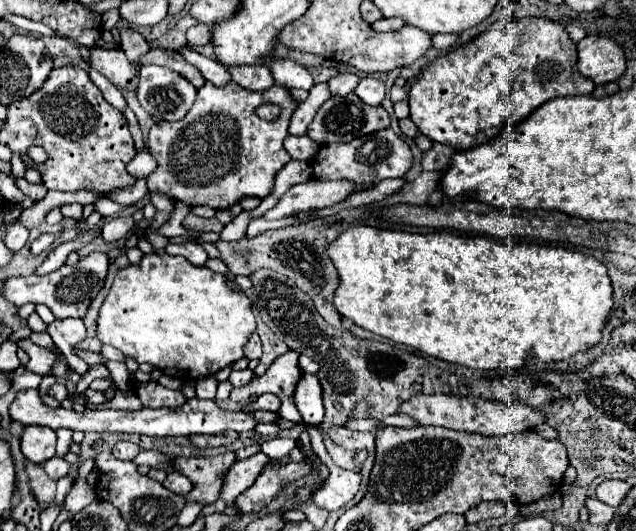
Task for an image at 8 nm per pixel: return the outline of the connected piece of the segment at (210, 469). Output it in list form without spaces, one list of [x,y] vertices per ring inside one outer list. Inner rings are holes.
[[[223,453],[215,457],[169,457],[169,459],[171,465],[193,483],[193,489],[187,493],[187,499],[207,505],[217,501],[223,477],[235,463],[235,453]]]

